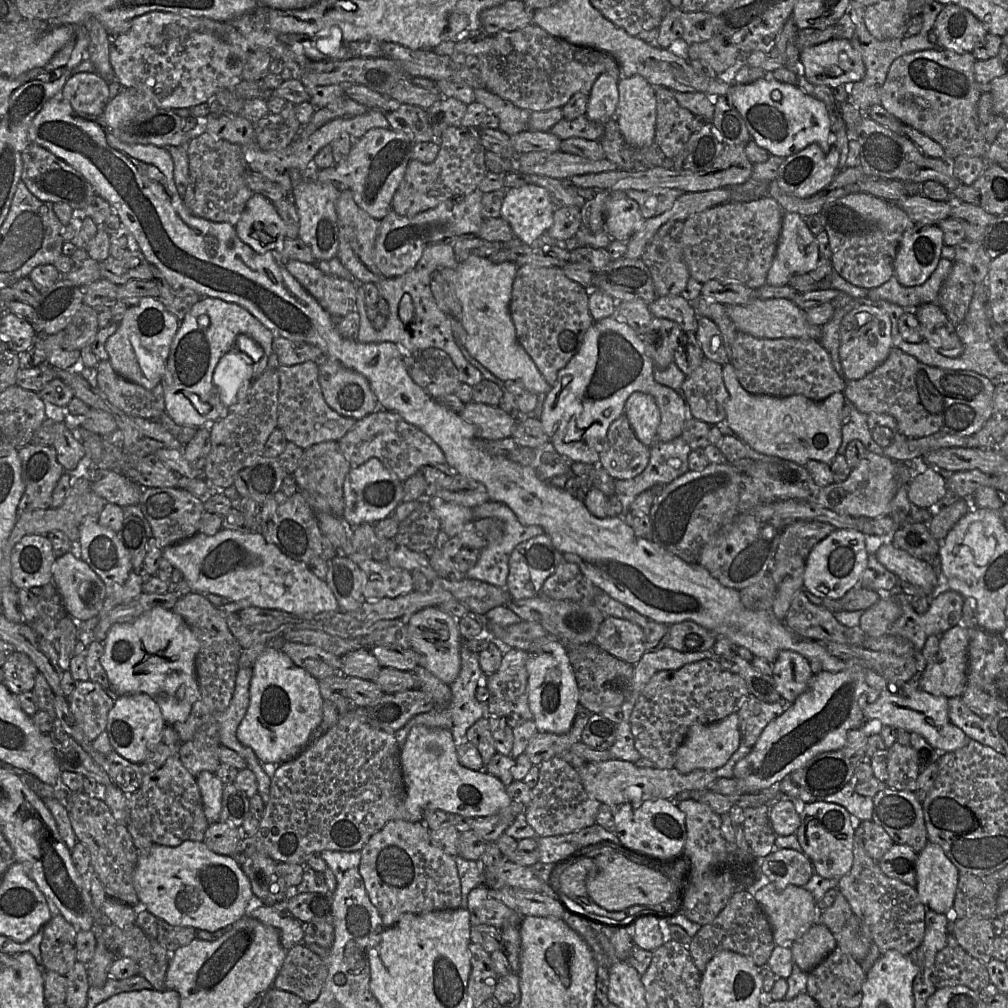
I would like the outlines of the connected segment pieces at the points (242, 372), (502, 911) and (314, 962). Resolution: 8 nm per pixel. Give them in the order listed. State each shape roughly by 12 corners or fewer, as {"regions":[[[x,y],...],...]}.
{"regions":[[[236,348],[214,370],[227,408],[253,381],[254,362]],[[472,889],[466,909],[471,924],[499,930],[518,926],[522,916],[490,895]],[[304,943],[287,950],[273,987],[308,1004],[327,978]]]}

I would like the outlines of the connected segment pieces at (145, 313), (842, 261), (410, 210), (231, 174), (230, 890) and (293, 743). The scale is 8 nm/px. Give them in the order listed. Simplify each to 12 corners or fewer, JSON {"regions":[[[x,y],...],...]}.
{"regions":[[[159,298],[128,307],[106,342],[113,369],[143,388],[165,375],[181,321]],[[864,192],[820,215],[832,269],[865,289],[894,275],[915,224]],[[450,126],[429,164],[411,159],[391,209],[414,216],[478,189],[487,150]],[[206,131],[188,141],[183,200],[235,225],[254,194],[242,149]],[[203,842],[152,845],[133,885],[171,925],[232,926],[253,895],[238,861]],[[280,649],[252,669],[241,743],[273,769],[322,722],[318,680]]]}

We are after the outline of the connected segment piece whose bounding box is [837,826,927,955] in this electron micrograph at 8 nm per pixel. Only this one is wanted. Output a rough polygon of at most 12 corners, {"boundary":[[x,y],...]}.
{"boundary":[[856,827],[837,889],[881,953],[925,935],[915,887],[883,873]]}

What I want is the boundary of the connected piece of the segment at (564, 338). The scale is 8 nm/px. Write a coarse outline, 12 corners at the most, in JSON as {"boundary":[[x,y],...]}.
{"boundary":[[519,266],[518,342],[543,378],[595,322],[589,289],[559,267]]}

